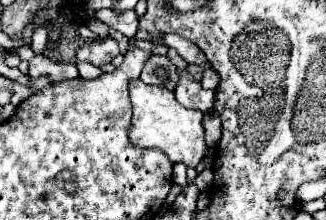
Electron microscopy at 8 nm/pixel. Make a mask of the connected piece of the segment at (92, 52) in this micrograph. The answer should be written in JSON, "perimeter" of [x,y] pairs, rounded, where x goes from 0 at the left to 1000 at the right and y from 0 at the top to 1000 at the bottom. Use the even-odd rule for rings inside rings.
{"perimeter":[[[331,164],[310,186],[267,186],[233,241],[233,286],[273,282],[298,305],[337,286],[365,250],[368,223],[353,177]]]}

